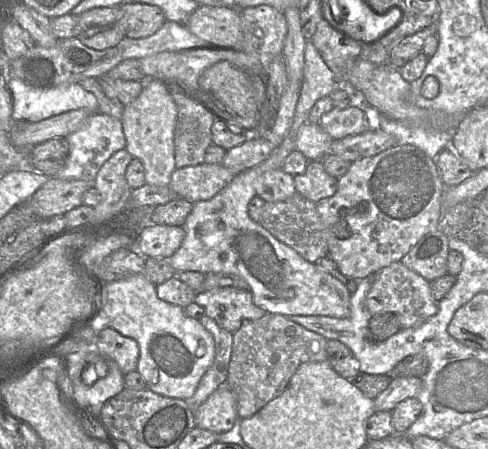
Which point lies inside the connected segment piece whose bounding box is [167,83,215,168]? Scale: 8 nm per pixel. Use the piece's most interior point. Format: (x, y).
(192, 134)

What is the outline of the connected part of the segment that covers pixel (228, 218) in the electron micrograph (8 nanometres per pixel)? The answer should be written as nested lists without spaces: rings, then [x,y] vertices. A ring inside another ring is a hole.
[[[306,40],[304,74],[299,98],[291,126],[283,143],[278,148],[275,148],[266,160],[236,175],[233,180],[214,197],[209,200],[193,203],[192,210],[182,226],[185,231],[184,240],[178,250],[167,259],[175,272],[197,271],[202,274],[216,273],[239,276],[247,282],[249,292],[252,294],[253,303],[267,313],[281,314],[284,316],[319,315],[333,318],[346,318],[350,315],[351,293],[339,280],[324,270],[319,269],[314,263],[308,262],[292,248],[280,242],[263,226],[253,221],[248,214],[248,205],[256,196],[257,182],[259,182],[259,179],[270,170],[281,169],[285,158],[295,150],[297,131],[299,127],[306,122],[310,109],[319,99],[329,96],[333,88],[334,74],[327,67],[313,44]]]

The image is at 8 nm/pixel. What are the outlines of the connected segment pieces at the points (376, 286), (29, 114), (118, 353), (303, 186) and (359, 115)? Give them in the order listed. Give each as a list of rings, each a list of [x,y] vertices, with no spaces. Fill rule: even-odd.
[[[400,261],[393,262],[374,274],[366,306],[372,316],[384,312],[395,313],[402,329],[419,327],[438,311],[438,302],[432,295],[430,282]]]
[[[16,77],[8,81],[12,96],[12,118],[15,122],[36,123],[71,110],[85,109],[92,113],[99,112],[95,95],[77,83],[62,84],[49,89],[38,89],[25,84]]]
[[[104,326],[96,336],[99,354],[114,361],[123,375],[136,370],[139,347],[134,339],[121,335],[110,326]]]
[[[321,160],[308,162],[305,171],[293,176],[296,192],[314,203],[333,196],[337,190],[337,179],[324,169]]]
[[[333,107],[322,115],[317,123],[333,140],[363,133],[370,128],[366,113],[356,107],[344,109]]]

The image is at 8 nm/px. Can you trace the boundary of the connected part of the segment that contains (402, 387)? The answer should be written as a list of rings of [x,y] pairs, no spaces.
[[[391,378],[388,387],[374,399],[374,411],[391,412],[403,400],[417,397],[422,386],[422,378]]]

